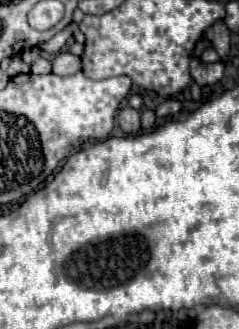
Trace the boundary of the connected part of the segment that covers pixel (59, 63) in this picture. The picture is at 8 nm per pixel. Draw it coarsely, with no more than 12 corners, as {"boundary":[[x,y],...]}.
{"boundary":[[58,53],[52,73],[74,75],[82,69],[80,57]]}

